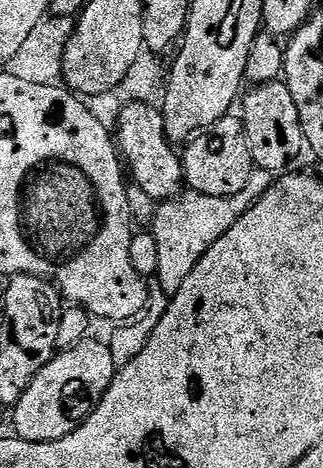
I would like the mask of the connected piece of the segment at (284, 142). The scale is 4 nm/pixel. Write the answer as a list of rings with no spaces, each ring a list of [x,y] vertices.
[[[277,79],[265,85],[249,88],[243,94],[242,105],[243,101],[242,120],[253,166],[275,175],[283,174],[289,168],[287,165],[306,149],[302,120],[299,118],[293,96],[290,95],[285,82]]]

